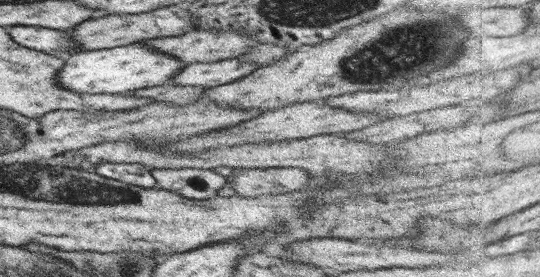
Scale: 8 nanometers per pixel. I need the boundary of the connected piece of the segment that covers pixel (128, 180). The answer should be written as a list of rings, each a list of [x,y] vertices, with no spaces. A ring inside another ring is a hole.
[[[99,163],[95,166],[94,173],[103,178],[120,180],[125,184],[133,184],[141,188],[156,187],[153,176],[149,174],[149,169],[139,163]]]

